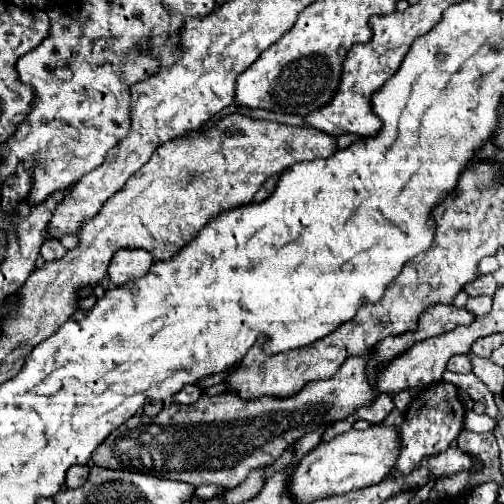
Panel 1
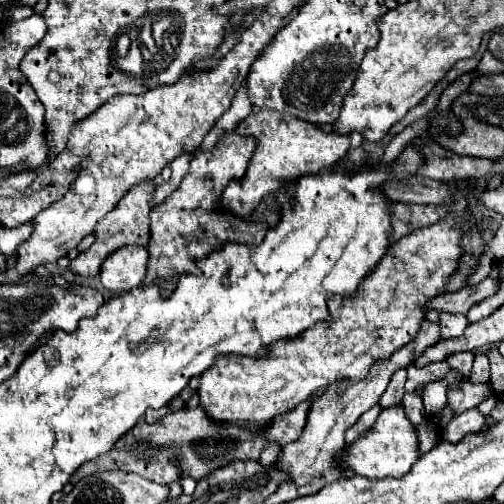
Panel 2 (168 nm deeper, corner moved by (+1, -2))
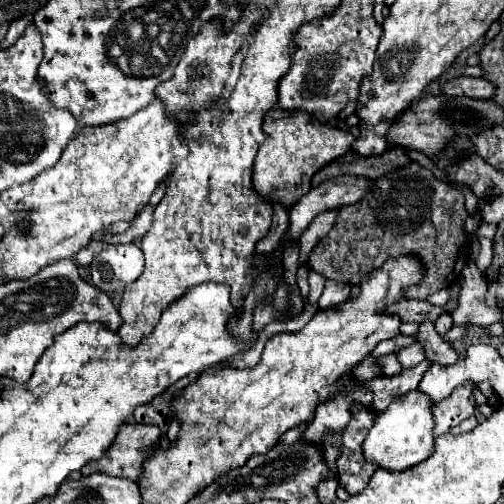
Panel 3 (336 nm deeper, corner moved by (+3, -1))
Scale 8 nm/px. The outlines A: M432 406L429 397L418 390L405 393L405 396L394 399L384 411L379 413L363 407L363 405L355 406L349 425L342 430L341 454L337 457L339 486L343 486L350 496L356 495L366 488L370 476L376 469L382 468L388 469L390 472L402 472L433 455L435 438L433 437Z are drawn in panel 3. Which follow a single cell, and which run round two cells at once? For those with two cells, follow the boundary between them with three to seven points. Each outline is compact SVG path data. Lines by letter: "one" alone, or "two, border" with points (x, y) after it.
A: two, border (376, 413), (374, 422), (361, 443), (361, 452), (367, 461), (378, 467)

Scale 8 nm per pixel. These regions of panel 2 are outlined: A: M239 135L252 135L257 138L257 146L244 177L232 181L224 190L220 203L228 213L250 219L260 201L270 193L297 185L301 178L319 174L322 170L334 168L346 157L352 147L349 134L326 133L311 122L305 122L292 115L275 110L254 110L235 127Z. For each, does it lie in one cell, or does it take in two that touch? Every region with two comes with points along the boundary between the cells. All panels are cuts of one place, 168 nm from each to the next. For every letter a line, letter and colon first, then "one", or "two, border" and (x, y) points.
A: one

